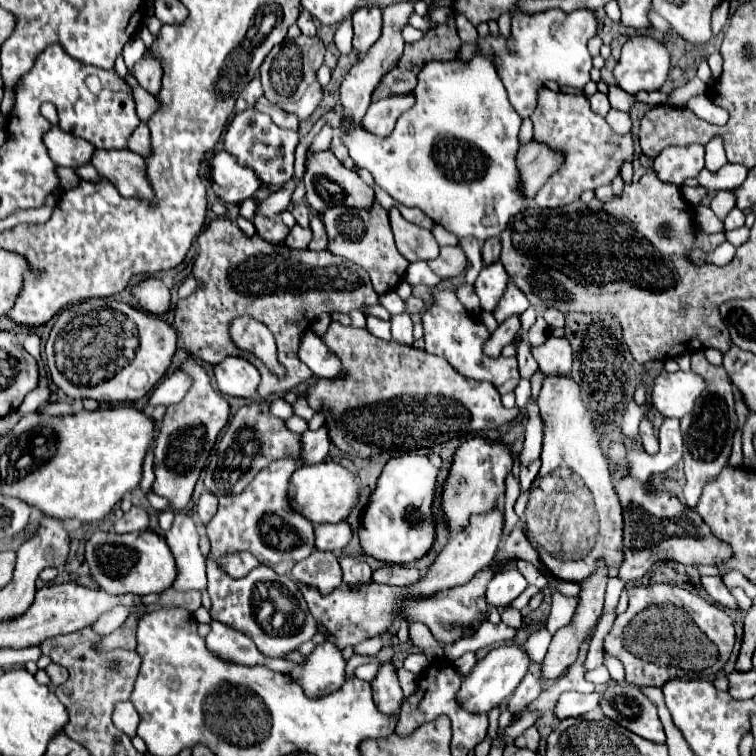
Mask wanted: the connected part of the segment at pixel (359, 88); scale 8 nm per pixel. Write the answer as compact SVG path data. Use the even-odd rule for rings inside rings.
M398 2L392 4L388 8L382 10L382 36L374 42L374 46L346 72L342 86L340 86L340 106L342 110L346 110L346 114L350 114L350 118L354 118L354 122L360 122L362 116L366 114L366 108L370 104L370 96L372 90L378 86L380 78L392 70L400 56L402 56L402 48L404 48L404 40L402 40L402 28L408 24L408 16L412 14L414 6L412 2Z

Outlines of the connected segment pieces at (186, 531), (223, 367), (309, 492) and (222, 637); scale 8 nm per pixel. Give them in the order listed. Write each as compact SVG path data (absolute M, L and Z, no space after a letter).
M178 512L172 528L164 534L166 544L170 546L176 566L178 566L178 576L174 580L174 590L186 592L186 590L206 590L206 564L204 556L198 548L198 532L194 522L188 518L188 514Z
M226 358L214 368L216 384L222 394L238 398L254 398L260 382L258 370L244 358Z
M320 462L320 464L306 464L300 466L292 478L290 478L290 486L292 486L292 510L302 514L304 518L308 518L312 524L322 524L322 522L340 522L344 520L354 502L358 500L358 484L356 478L342 468L340 464L334 462Z
M212 620L212 630L206 636L206 644L216 656L226 658L228 662L240 662L246 666L262 664L262 666L268 666L270 670L284 672L284 674L288 674L290 668L298 666L296 662L290 662L290 660L266 658L264 654L258 652L256 644L248 634L242 634L240 630L234 630L218 620Z

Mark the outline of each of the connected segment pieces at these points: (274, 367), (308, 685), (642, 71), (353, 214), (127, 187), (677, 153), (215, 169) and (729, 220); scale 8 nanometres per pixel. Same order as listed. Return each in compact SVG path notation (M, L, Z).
M250 316L234 318L230 322L230 338L236 346L240 346L240 350L246 350L262 360L266 368L274 372L274 376L278 376L280 380L286 376L286 368L278 362L274 334L270 334L270 330L262 322Z
M324 642L290 674L310 696L322 696L338 690L346 682L346 660L334 642Z
M650 36L630 38L622 56L614 68L616 84L628 92L636 94L640 90L660 90L668 78L670 54L668 50Z
M374 202L370 210L354 210L348 206L328 208L322 214L322 222L330 240L328 250L362 266L370 274L370 280L378 294L390 292L402 282L408 262L398 254L394 246L394 236L390 234L390 218L386 218L386 208L382 208L380 202Z
M96 150L92 166L100 176L108 178L124 198L142 198L150 206L156 206L154 190L146 178L144 156L130 154L130 150Z
M698 144L686 148L678 148L678 146L664 148L658 154L658 160L654 158L652 168L662 182L680 188L686 178L696 178L704 168L704 146Z
M226 150L210 156L206 178L210 180L216 196L228 204L242 204L260 188L256 174L250 168L240 166Z
M737 207L734 210L730 210L730 214L726 216L726 220L724 220L724 228L726 230L734 230L734 228L740 228L744 224L744 212L742 210L738 210Z

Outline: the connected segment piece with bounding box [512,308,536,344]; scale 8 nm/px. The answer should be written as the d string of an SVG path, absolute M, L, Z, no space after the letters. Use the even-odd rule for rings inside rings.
M528 308L528 310L520 316L520 320L522 320L522 326L520 326L520 330L518 330L518 334L516 334L516 338L514 338L512 344L516 344L518 338L524 338L524 336L528 334L530 326L536 322L536 310L534 310L534 308Z

